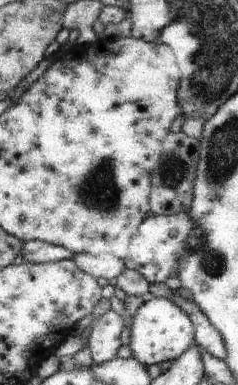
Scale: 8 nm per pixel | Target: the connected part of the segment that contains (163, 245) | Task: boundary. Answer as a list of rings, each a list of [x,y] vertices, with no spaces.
[[[186,211],[175,213],[171,217],[149,213],[133,235],[129,258],[123,258],[120,262],[123,267],[136,271],[148,284],[163,283],[167,277],[176,275],[186,239],[193,230],[194,223]]]

